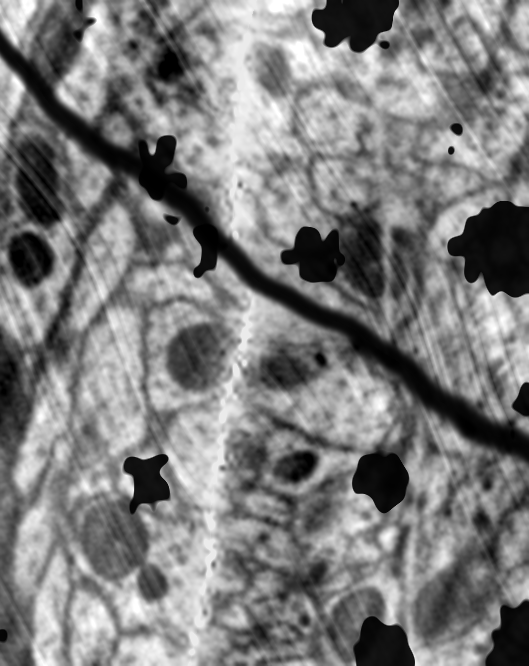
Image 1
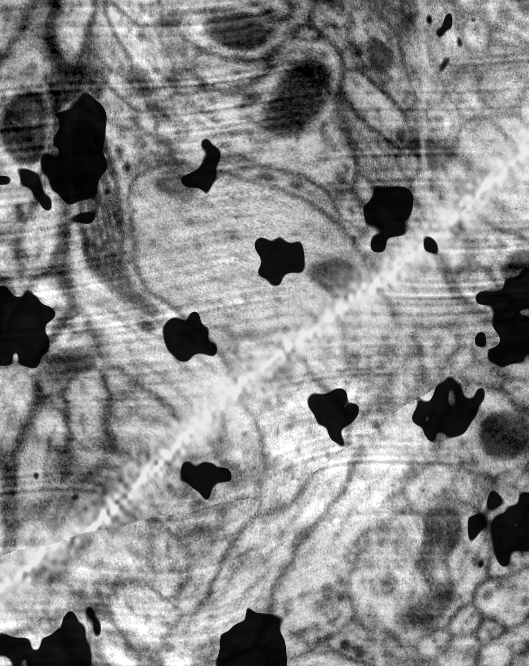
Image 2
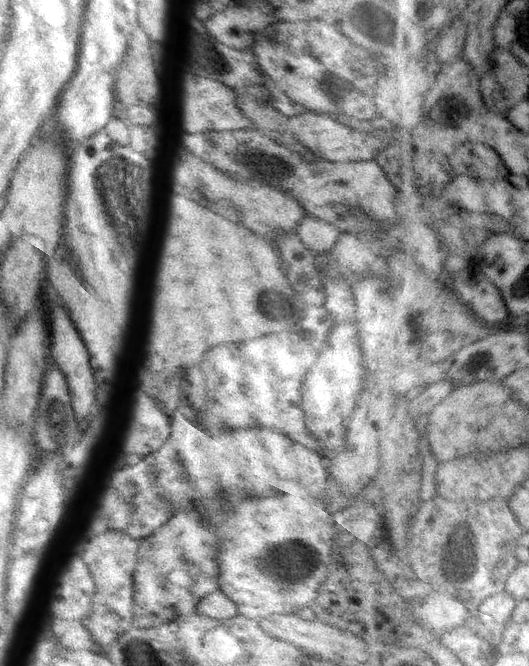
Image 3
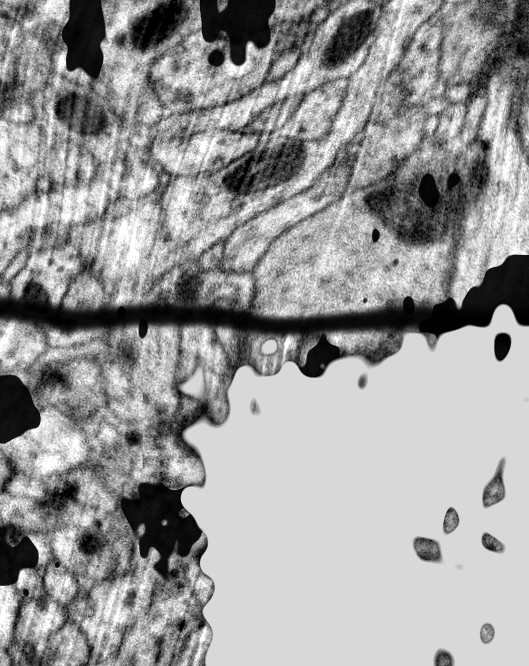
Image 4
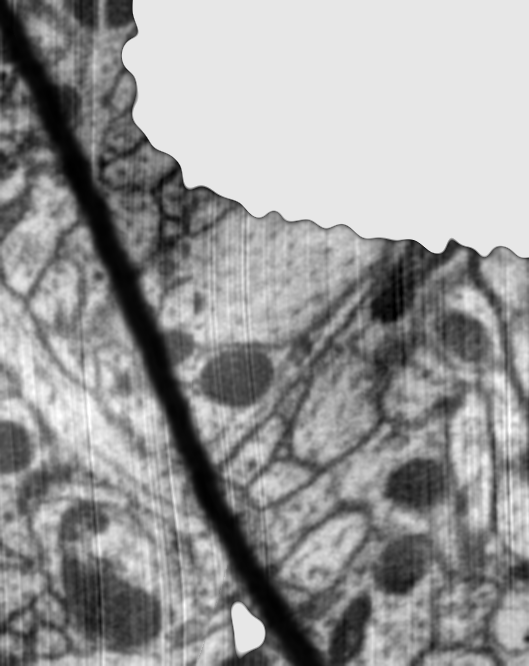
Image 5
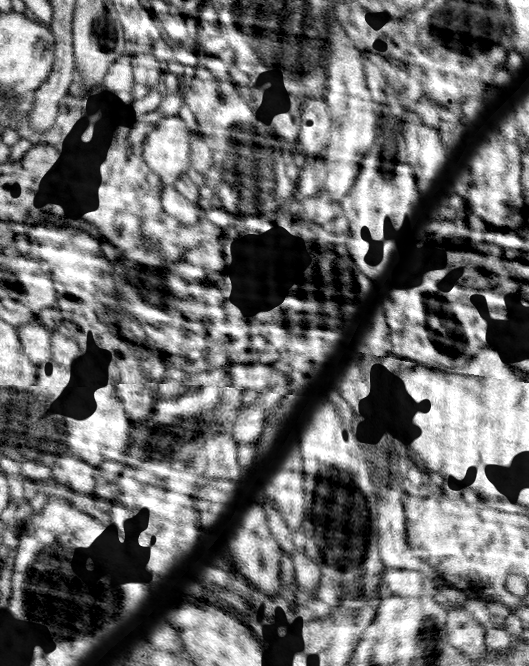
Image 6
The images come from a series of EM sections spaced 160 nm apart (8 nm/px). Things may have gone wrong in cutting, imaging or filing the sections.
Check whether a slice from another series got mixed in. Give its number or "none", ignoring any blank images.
6

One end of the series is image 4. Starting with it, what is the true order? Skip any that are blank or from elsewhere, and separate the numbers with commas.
4, 3, 2, 5, 1

